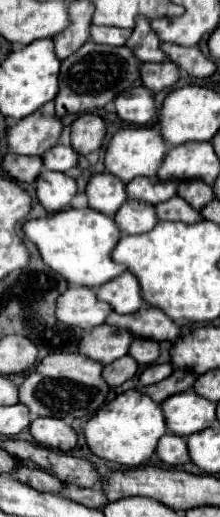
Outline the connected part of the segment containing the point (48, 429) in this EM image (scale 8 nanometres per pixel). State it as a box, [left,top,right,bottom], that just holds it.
[29,417,77,451]

